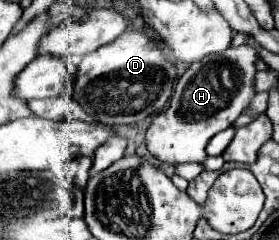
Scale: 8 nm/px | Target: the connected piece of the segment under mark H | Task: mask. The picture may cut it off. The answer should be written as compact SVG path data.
M251 45L229 47L221 53L211 53L201 61L191 63L175 85L169 109L159 113L147 129L147 149L159 159L173 165L187 161L203 163L207 159L205 147L213 135L225 131L235 119L249 109L255 97L255 75L259 51Z

